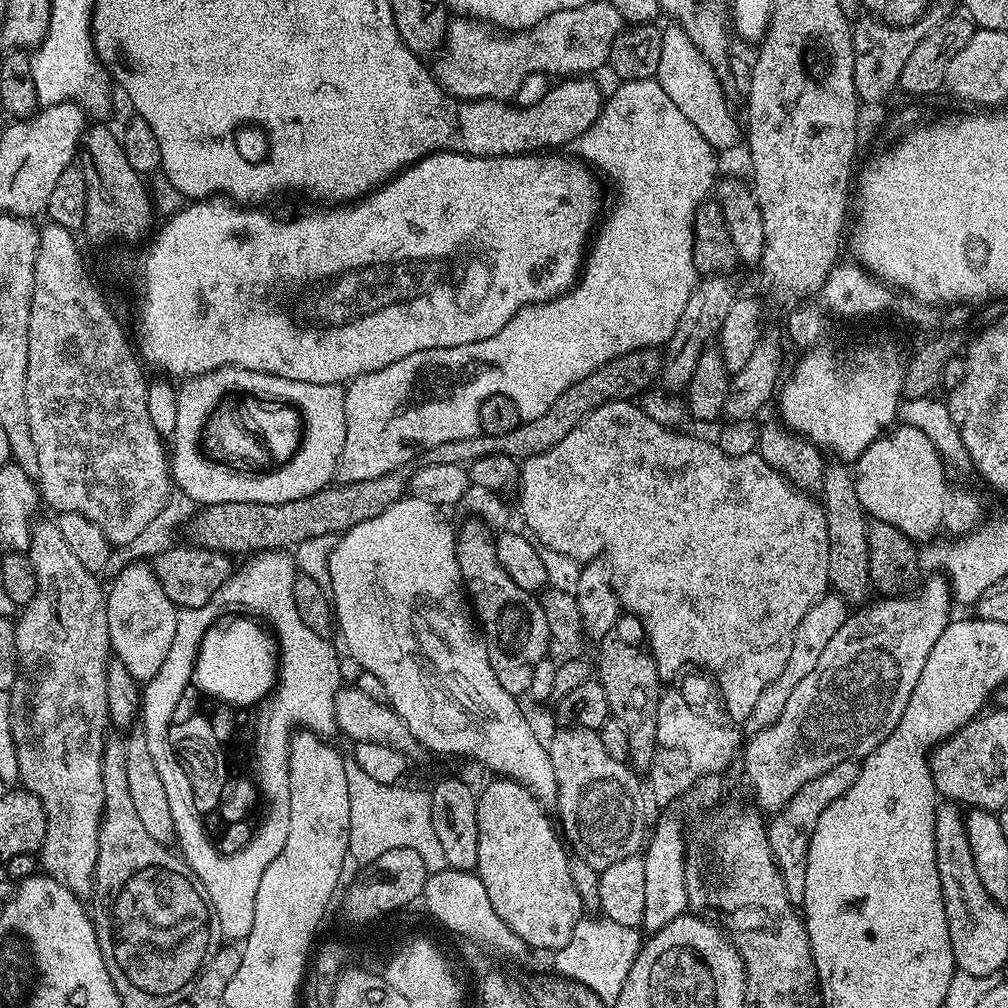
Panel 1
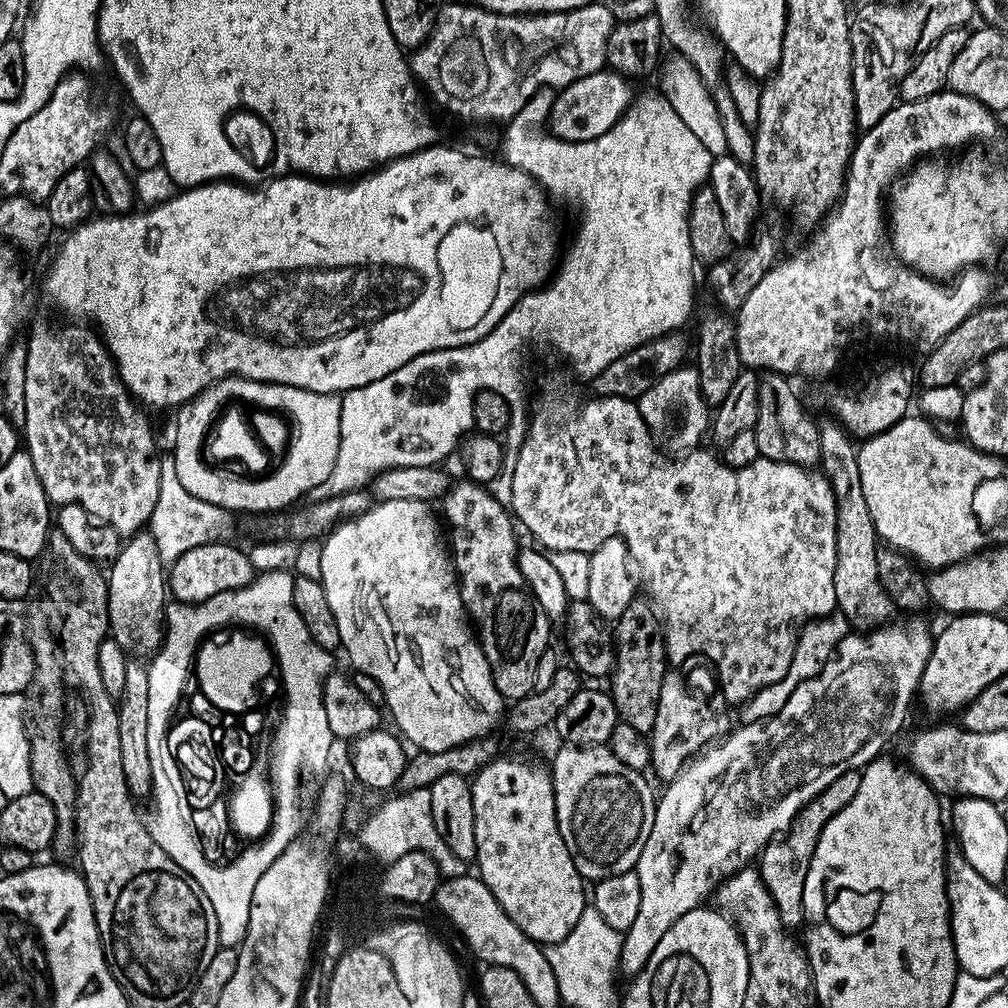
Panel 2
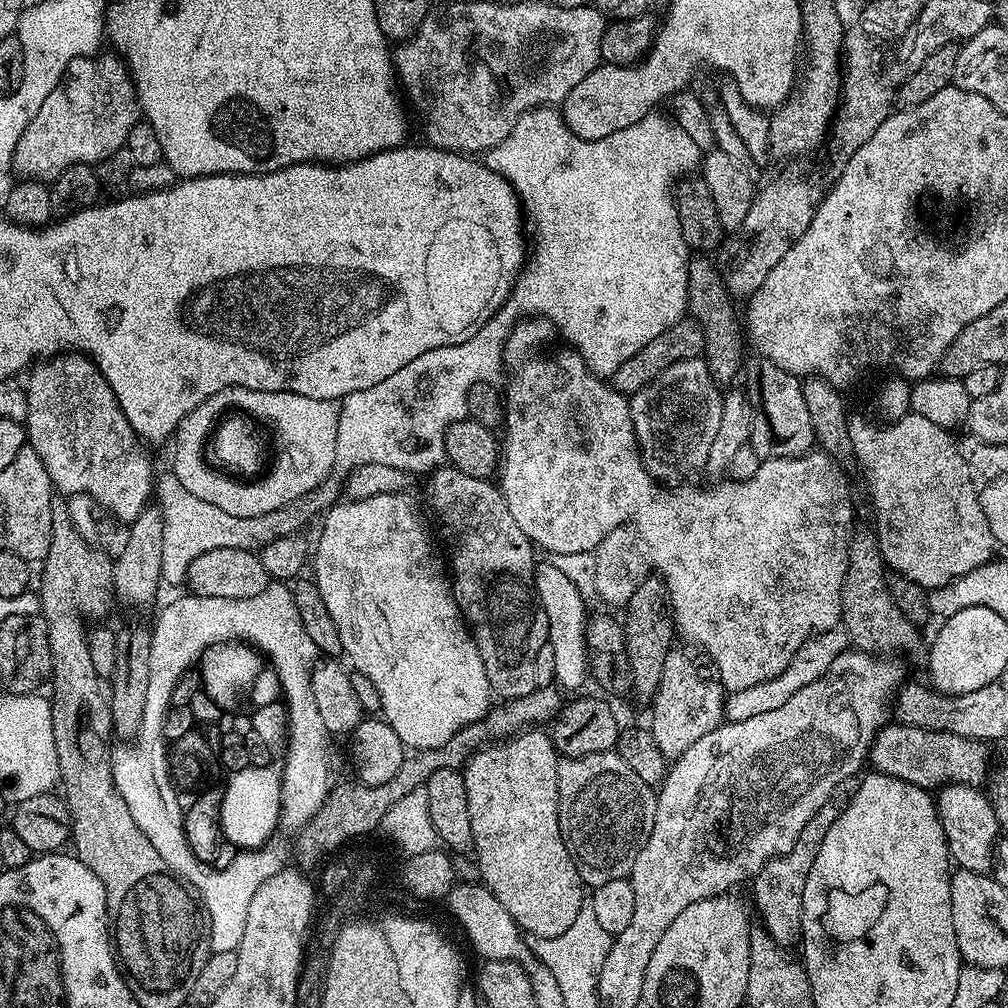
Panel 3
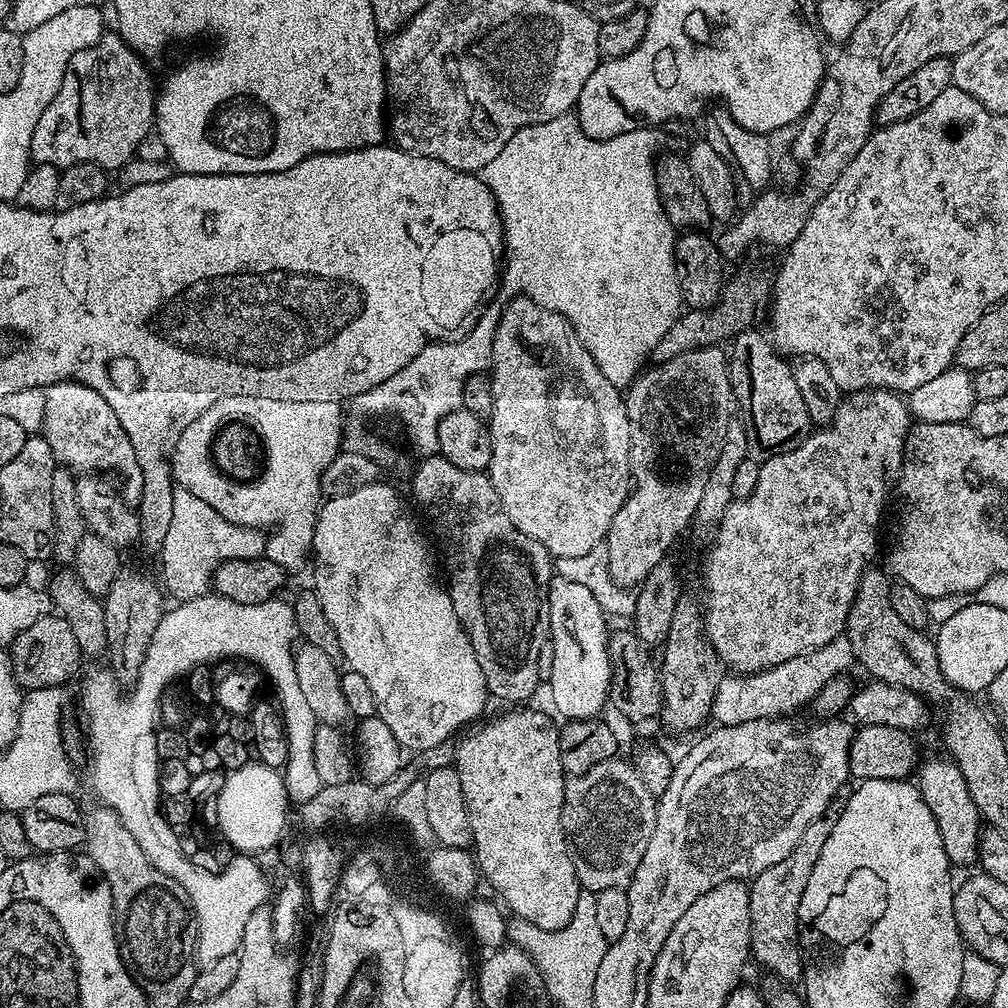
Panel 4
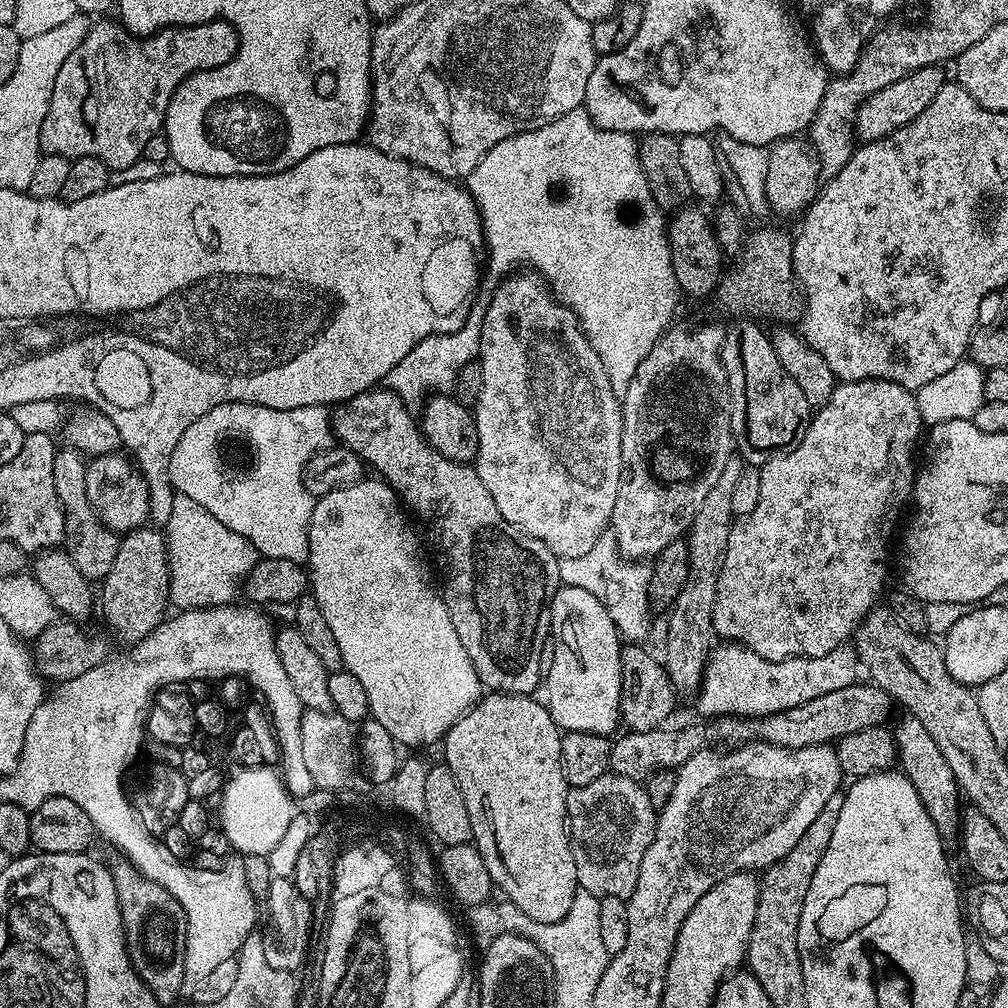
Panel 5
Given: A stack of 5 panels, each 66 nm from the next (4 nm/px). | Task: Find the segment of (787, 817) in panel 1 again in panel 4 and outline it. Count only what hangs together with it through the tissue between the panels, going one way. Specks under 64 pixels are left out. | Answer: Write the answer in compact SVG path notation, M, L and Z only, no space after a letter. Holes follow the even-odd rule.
M851 783L838 786L836 797L826 806L826 810L798 838L794 850L782 858L770 870L762 870L762 874L753 876L748 884L750 894L750 934L752 947L750 949L754 960L757 960L766 971L781 982L799 981L802 976L802 961L800 959L800 919L798 910L802 906L802 894L806 894L806 882L810 882L810 873L814 870L814 862L822 855L822 846L826 846L826 838L830 838L830 830L840 817L844 803L852 796Z

